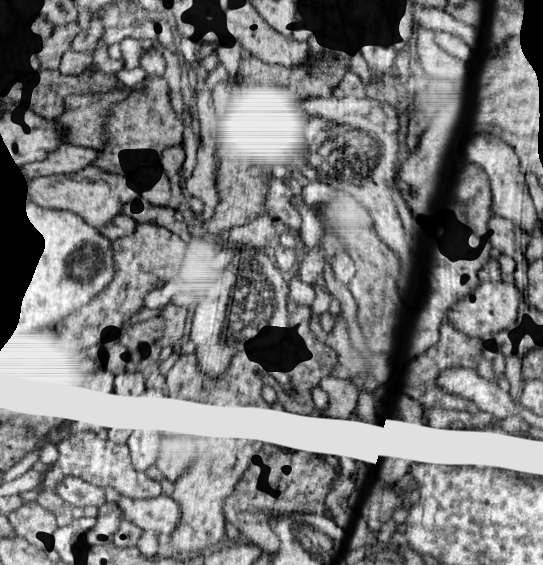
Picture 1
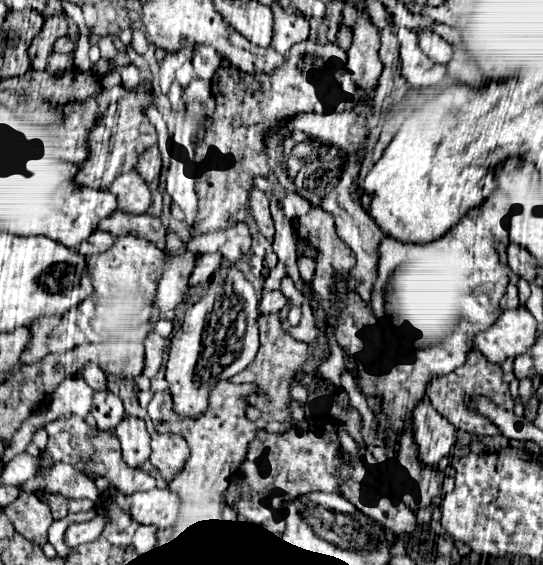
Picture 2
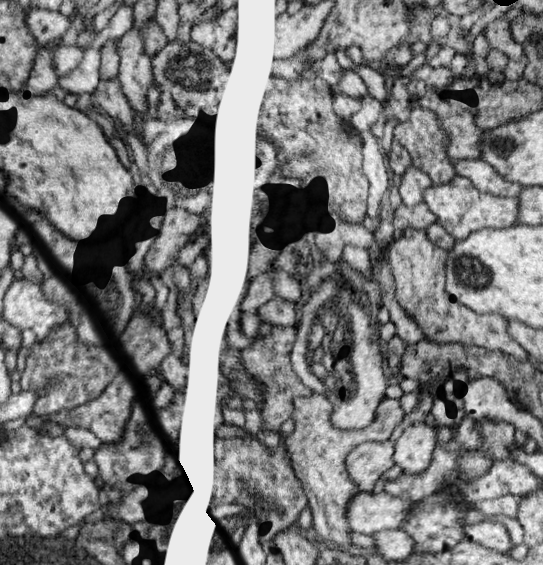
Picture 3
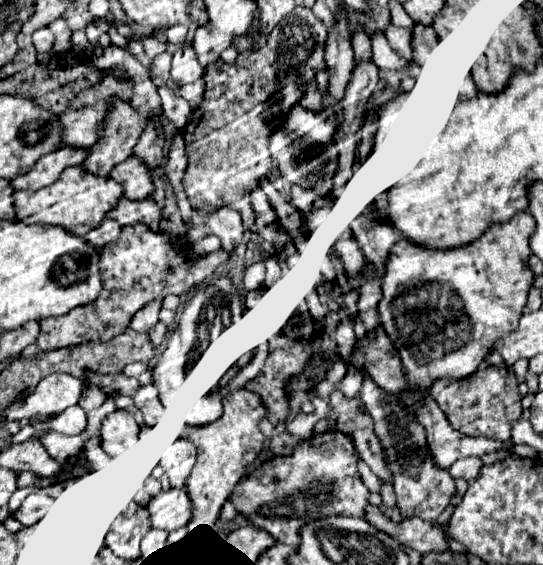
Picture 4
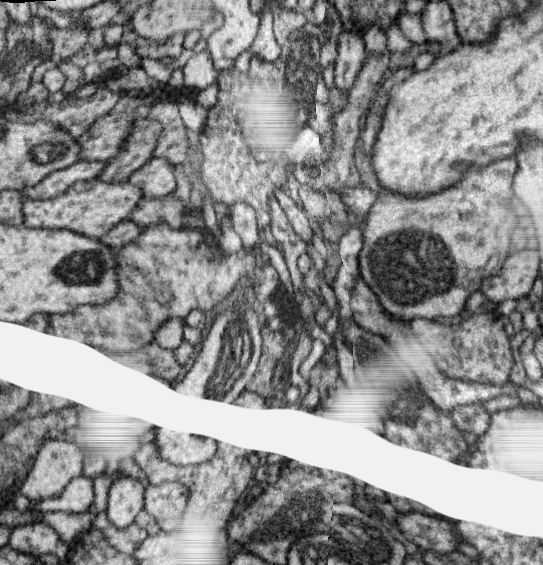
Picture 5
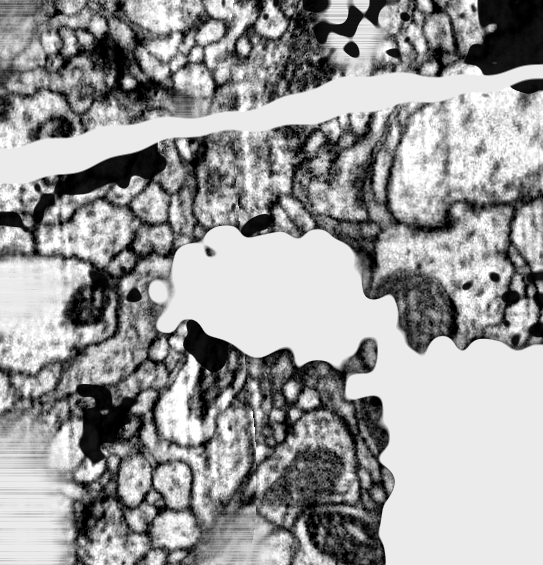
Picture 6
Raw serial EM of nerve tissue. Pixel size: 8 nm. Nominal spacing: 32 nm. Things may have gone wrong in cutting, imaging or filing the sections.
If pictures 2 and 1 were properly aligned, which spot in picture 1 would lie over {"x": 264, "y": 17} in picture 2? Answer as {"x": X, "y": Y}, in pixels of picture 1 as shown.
{"x": 284, "y": 5}

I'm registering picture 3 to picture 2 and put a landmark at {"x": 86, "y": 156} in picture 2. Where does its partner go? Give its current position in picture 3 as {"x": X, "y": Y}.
{"x": 452, "y": 156}

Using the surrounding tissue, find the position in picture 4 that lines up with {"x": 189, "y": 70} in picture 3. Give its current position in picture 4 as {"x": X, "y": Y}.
{"x": 294, "y": 43}

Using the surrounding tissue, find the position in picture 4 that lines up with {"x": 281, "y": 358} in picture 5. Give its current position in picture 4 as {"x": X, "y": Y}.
{"x": 291, "y": 369}

